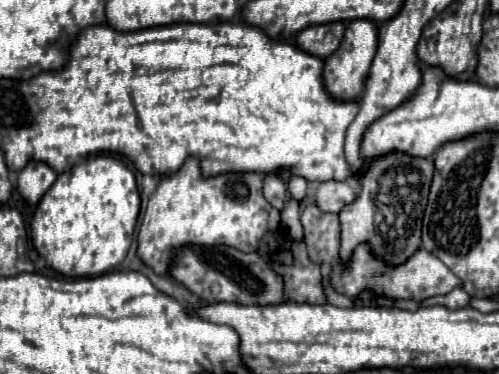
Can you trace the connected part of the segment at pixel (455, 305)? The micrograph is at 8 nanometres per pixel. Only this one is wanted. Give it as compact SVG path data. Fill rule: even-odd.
M457 287L447 295L425 299L421 305L447 305L447 309L463 309L463 307L469 305L469 295L467 295L467 291Z

